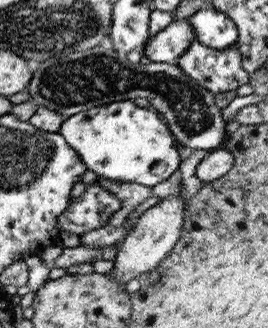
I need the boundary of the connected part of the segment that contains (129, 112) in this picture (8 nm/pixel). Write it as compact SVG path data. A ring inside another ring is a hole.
M134 100L115 101L81 111L64 121L58 131L79 153L98 179L136 183L154 188L167 181L181 163L181 155L168 124L150 108L138 107Z

